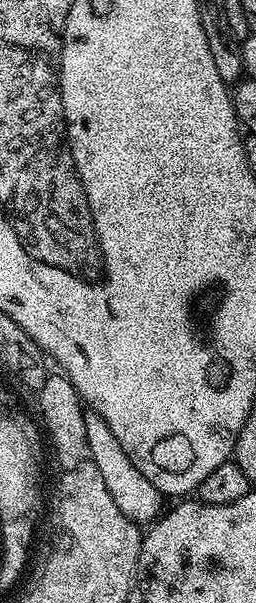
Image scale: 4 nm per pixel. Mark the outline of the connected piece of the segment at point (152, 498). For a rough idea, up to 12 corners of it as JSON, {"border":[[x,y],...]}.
{"border":[[86,409],[89,460],[116,507],[157,521],[162,492],[136,471],[112,427]]}

